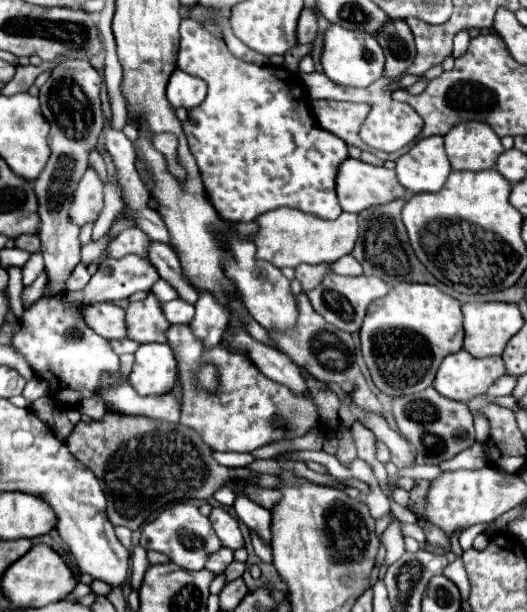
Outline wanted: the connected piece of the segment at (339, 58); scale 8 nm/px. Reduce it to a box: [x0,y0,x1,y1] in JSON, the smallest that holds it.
[322,26,384,88]

